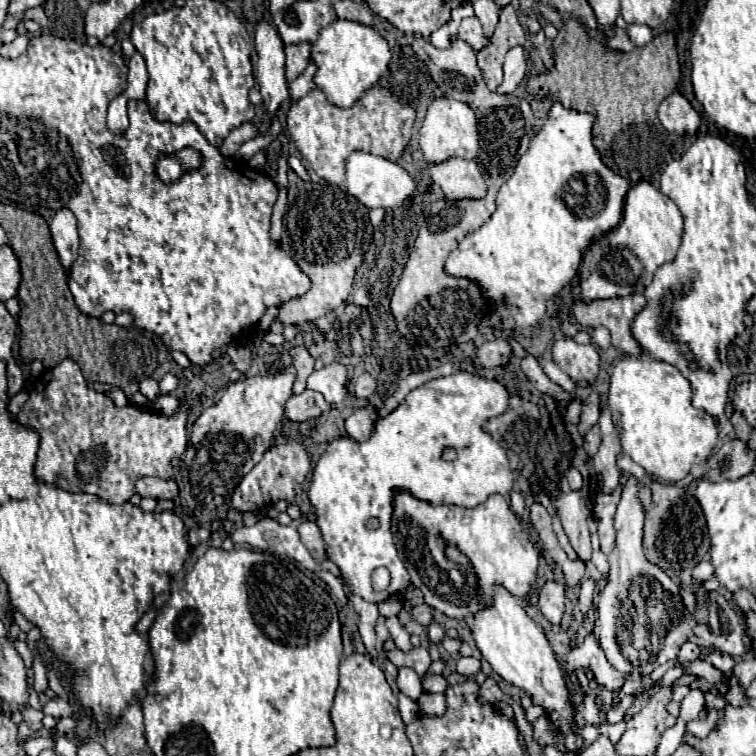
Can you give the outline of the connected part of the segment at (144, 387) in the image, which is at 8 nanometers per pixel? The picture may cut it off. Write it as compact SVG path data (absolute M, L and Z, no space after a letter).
M144 378L140 382L140 392L150 400L150 402L156 402L158 400L158 382L154 378Z

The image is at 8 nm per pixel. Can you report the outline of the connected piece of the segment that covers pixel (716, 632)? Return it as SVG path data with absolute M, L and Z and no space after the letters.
M628 478L628 484L622 492L622 500L616 512L616 546L608 556L610 574L604 590L596 596L598 602L598 624L596 634L598 642L610 662L610 666L624 676L630 674L648 674L654 670L654 664L666 664L678 656L680 646L686 640L694 640L706 650L718 650L730 656L740 656L746 652L742 644L744 626L738 612L720 596L710 592L708 596L708 616L696 616L684 608L680 598L680 588L662 572L658 566L650 564L642 552L642 528L644 528L644 510L636 498L638 480Z

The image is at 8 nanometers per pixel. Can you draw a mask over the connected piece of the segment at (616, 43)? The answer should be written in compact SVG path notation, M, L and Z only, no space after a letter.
M616 28L616 34L612 38L606 38L606 42L608 42L610 48L622 50L622 52L632 52L634 50L634 44L630 42L628 34L624 30L620 30L620 28Z

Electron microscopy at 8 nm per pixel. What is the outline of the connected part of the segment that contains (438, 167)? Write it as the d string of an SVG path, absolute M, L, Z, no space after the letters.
M446 160L442 164L428 164L432 180L442 188L446 200L480 200L486 196L486 180L474 160Z

